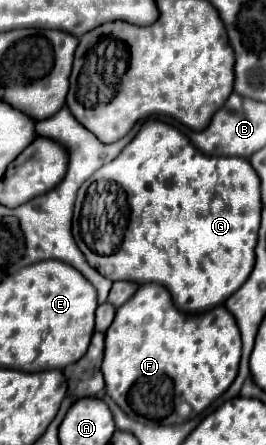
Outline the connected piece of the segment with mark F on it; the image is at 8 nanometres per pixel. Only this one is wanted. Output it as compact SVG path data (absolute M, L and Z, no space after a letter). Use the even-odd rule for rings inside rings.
M148 282L142 284L136 294L116 310L116 318L106 330L106 352L102 372L106 390L112 400L132 418L144 418L158 424L180 424L206 406L210 406L236 378L238 362L242 354L240 330L226 306L214 306L200 314L188 314L174 308L172 298L164 286Z

